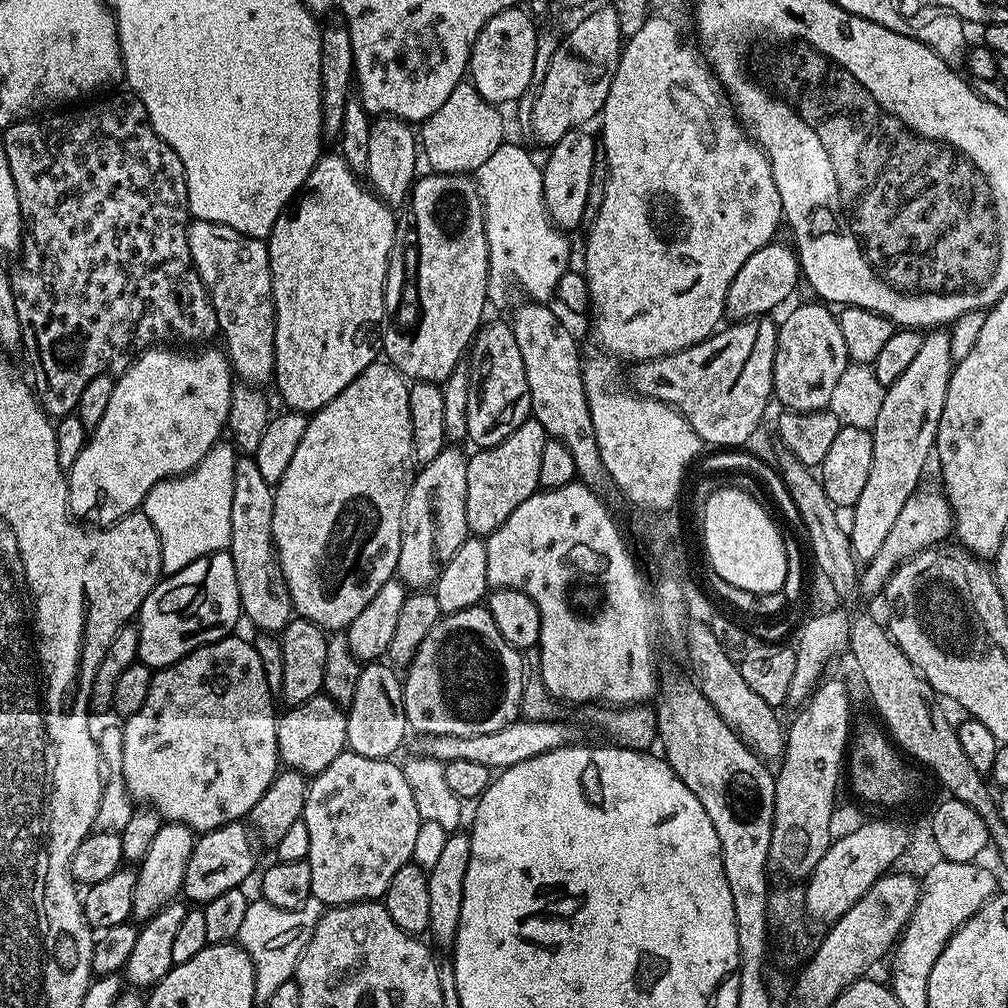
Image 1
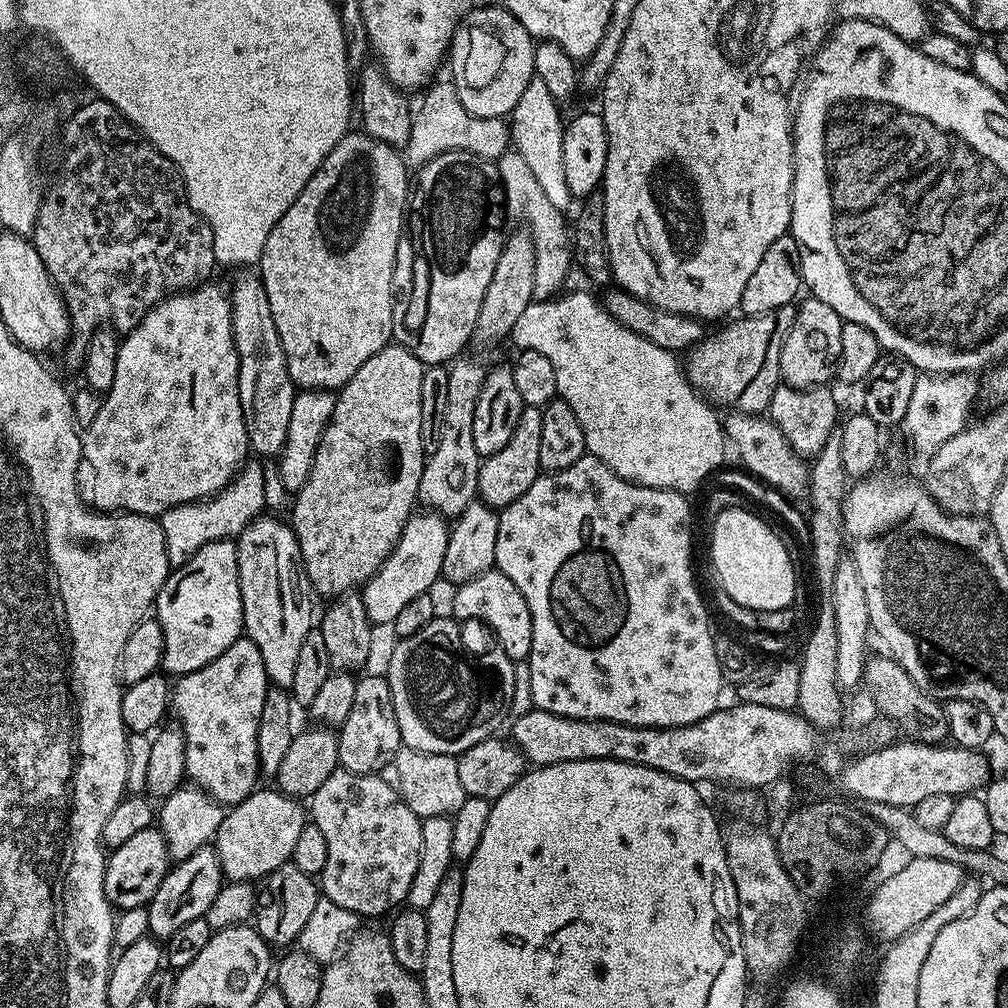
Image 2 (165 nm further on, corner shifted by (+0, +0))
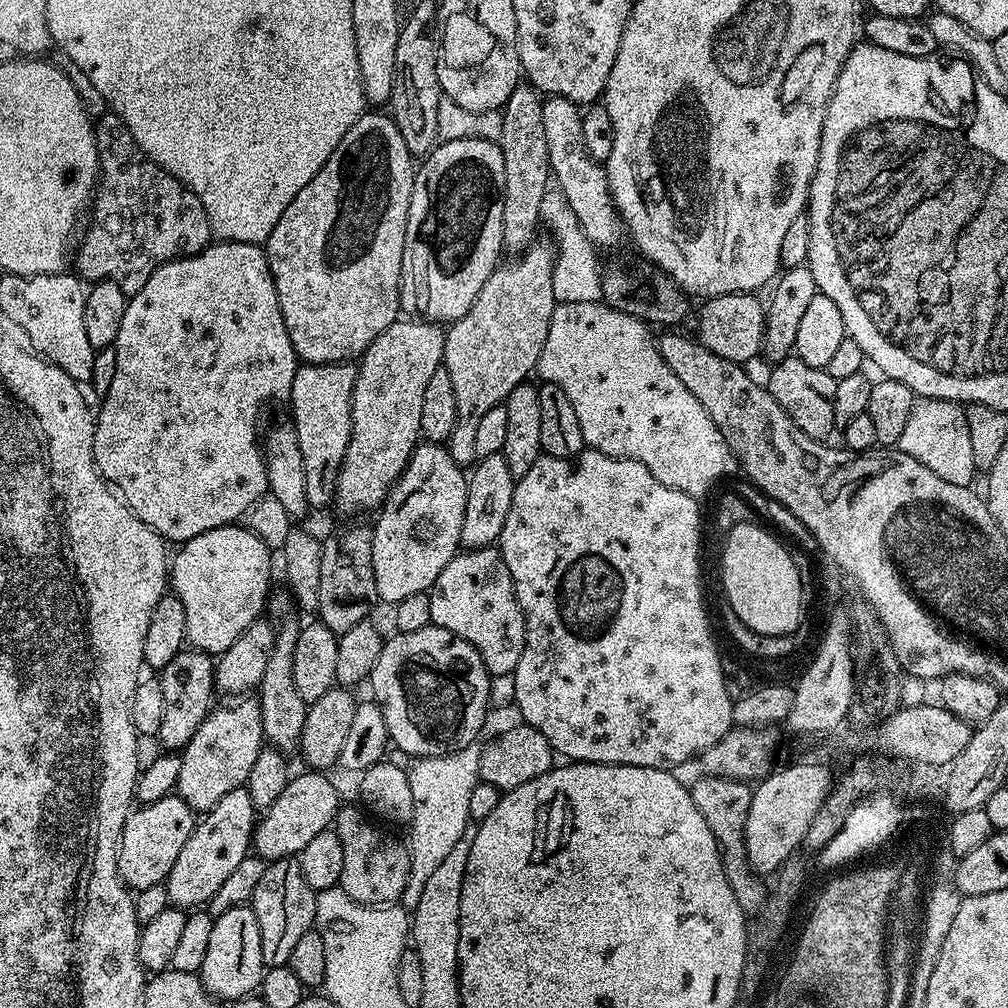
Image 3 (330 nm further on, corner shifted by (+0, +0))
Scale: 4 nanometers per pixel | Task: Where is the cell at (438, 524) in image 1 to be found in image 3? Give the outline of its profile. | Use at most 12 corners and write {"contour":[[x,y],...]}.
{"contour":[[557,250],[497,266],[444,337],[458,418],[478,459],[482,417],[536,372],[557,305]]}

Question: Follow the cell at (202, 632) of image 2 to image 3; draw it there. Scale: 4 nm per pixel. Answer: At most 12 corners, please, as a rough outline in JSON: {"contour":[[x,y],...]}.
{"contour":[[239,523],[177,548],[186,641],[219,657],[261,619],[273,549]]}

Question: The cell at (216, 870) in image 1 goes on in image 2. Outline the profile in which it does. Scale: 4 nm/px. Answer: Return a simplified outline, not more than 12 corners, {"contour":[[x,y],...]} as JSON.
{"contour":[[261,787],[225,811],[214,847],[225,881],[289,863],[306,808]]}

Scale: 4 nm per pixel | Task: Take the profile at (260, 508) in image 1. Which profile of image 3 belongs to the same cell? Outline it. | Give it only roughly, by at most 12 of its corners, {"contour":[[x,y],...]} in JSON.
{"contour":[[287,591],[266,608],[278,621],[258,689],[265,741],[300,747],[309,707],[294,687],[301,625]]}

